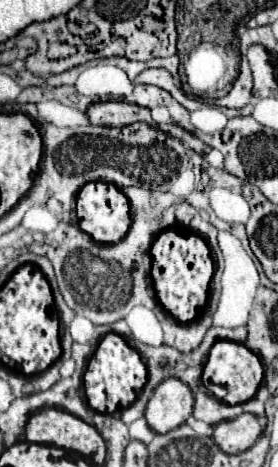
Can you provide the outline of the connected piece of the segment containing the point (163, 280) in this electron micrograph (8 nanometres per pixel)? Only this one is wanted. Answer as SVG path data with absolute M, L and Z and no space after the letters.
M174 228L164 230L152 244L152 282L158 294L160 304L180 322L192 322L198 318L208 302L208 288L214 274L214 262L210 256L210 248L202 236L190 232L182 234Z

